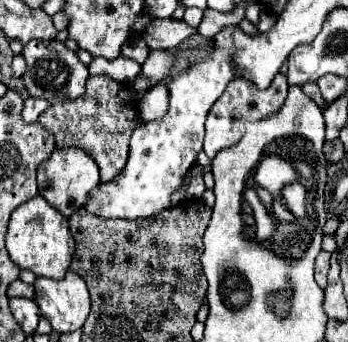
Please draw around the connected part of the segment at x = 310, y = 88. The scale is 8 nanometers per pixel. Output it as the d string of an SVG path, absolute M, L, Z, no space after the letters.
M307 81L307 83L303 83L303 85L301 85L301 89L303 89L303 91L305 91L305 93L307 93L307 95L309 95L309 97L311 97L319 107L321 107L321 109L327 105L327 103L323 101L323 97L321 97L321 93L319 93L319 89L317 89L317 85L315 85L315 83Z

